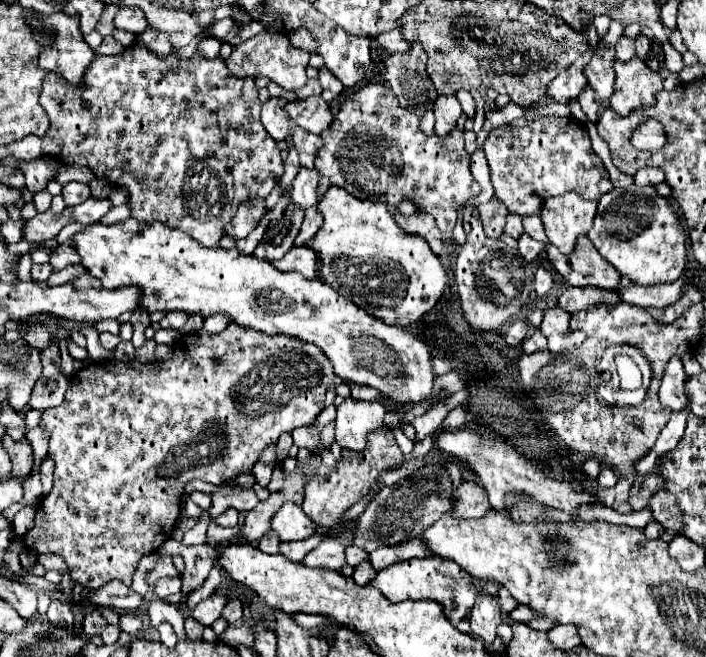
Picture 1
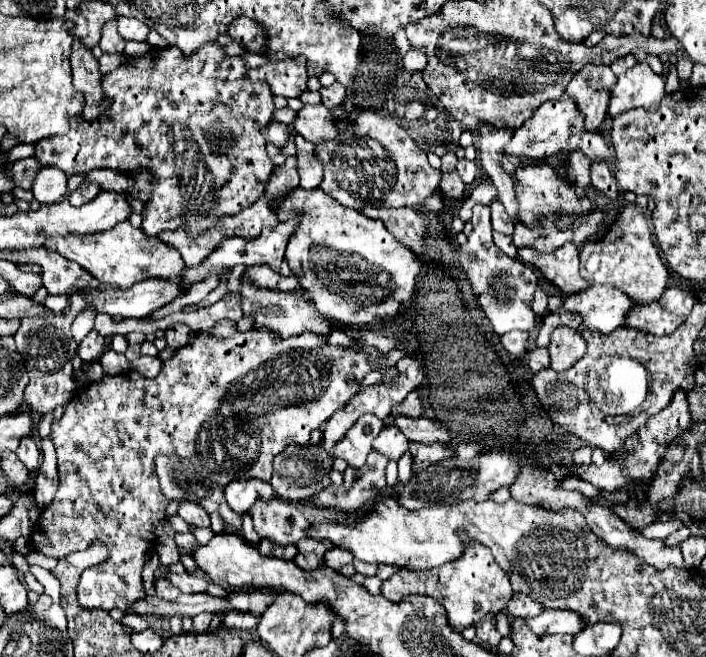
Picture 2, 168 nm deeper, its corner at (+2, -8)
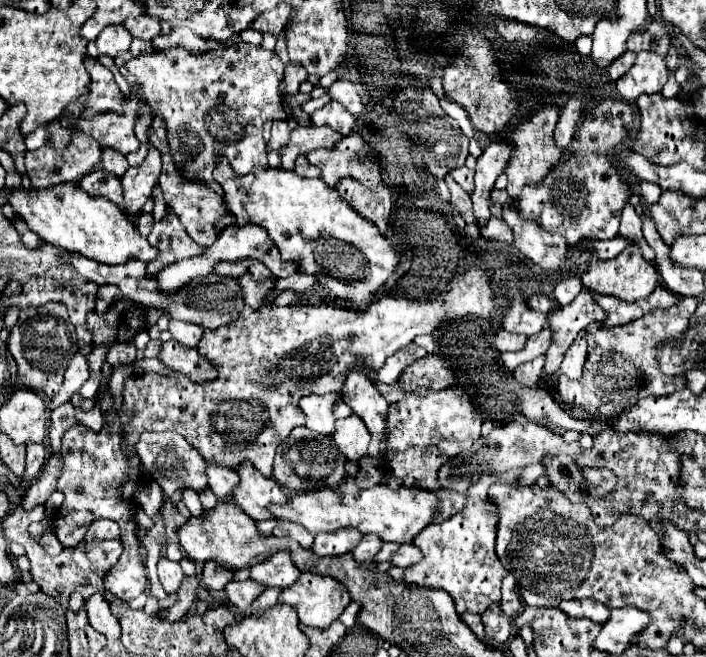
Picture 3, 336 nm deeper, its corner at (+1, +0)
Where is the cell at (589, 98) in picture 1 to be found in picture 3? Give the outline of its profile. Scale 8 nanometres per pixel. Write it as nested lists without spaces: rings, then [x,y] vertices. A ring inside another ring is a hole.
[[[625,202],[623,206],[623,214],[621,214],[621,234],[625,238],[629,238],[631,242],[637,242],[639,246],[645,244],[645,238],[641,234],[641,218],[637,216],[635,208],[631,206],[631,202]]]

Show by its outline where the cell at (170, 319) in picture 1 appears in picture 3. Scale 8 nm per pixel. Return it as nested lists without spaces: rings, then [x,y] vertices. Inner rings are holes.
[[[169,320],[169,332],[171,332],[171,338],[173,338],[173,340],[195,348],[197,342],[199,342],[199,338],[201,338],[203,328],[201,328],[199,324],[193,324],[193,322]]]

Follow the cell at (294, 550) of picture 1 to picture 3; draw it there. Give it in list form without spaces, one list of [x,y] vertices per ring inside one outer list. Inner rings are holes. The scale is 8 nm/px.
[[[353,528],[337,530],[333,534],[317,534],[311,550],[317,556],[339,556],[339,554],[347,554],[359,542],[359,538],[361,538],[361,534],[357,530],[353,530]]]

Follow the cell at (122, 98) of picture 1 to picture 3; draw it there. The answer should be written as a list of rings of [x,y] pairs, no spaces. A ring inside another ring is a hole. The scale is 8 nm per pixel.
[[[245,42],[199,54],[173,48],[131,58],[125,66],[137,80],[131,90],[139,88],[143,90],[143,96],[131,94],[125,98],[121,114],[108,112],[97,114],[89,120],[73,120],[73,128],[65,130],[57,122],[51,124],[47,144],[55,152],[65,152],[71,144],[71,136],[83,130],[101,142],[101,148],[109,146],[129,154],[141,146],[133,128],[139,118],[139,108],[147,106],[151,112],[159,112],[165,118],[167,140],[177,170],[183,172],[187,180],[197,178],[197,182],[209,182],[213,192],[221,198],[225,192],[221,186],[217,186],[213,168],[223,156],[229,160],[235,174],[249,174],[253,168],[269,166],[267,148],[261,134],[263,124],[283,114],[281,92],[277,94],[277,84],[283,78],[283,62],[275,52],[257,46],[251,48],[251,44]]]

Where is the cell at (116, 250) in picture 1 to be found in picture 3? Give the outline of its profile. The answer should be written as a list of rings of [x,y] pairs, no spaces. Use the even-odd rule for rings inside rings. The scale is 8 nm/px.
[[[57,184],[47,190],[11,190],[9,202],[15,212],[27,222],[27,226],[39,234],[47,244],[65,248],[69,252],[79,252],[101,264],[125,264],[129,258],[143,262],[153,262],[157,258],[157,248],[137,234],[133,220],[125,216],[117,204],[107,198],[93,198],[85,194],[77,184]]]

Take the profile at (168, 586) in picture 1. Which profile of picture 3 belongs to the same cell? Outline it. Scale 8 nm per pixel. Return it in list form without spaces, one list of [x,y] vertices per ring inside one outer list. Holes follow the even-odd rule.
[[[165,556],[159,560],[157,564],[159,568],[159,582],[163,584],[163,588],[169,592],[169,594],[175,594],[181,586],[181,580],[183,580],[183,570],[177,562],[171,562],[167,560]]]

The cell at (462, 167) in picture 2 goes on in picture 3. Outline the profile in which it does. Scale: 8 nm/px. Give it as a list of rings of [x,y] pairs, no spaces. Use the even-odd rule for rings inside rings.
[[[459,166],[451,172],[451,176],[461,184],[461,188],[465,192],[471,192],[473,190],[473,176],[475,176],[475,170],[467,168],[467,166]]]

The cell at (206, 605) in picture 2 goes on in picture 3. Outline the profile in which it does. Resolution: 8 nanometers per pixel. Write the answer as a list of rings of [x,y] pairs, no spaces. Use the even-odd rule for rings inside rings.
[[[245,580],[245,582],[229,582],[229,586],[225,586],[225,596],[227,600],[239,608],[241,612],[247,612],[251,602],[263,592],[265,588],[253,580]]]

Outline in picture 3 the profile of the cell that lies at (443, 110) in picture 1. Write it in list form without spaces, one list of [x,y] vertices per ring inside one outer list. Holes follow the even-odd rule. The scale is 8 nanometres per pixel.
[[[445,174],[445,182],[447,182],[449,190],[451,190],[453,208],[455,208],[455,210],[461,210],[461,212],[471,210],[471,198],[469,198],[469,194],[451,178],[451,174]]]

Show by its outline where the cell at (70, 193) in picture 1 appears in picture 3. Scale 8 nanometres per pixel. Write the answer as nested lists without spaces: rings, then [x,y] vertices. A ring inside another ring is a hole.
[[[97,168],[97,170],[89,172],[89,174],[85,174],[85,178],[81,178],[79,184],[81,184],[81,190],[85,190],[93,198],[105,196],[107,200],[115,202],[117,206],[123,206],[121,182],[119,182],[119,178],[115,174]]]

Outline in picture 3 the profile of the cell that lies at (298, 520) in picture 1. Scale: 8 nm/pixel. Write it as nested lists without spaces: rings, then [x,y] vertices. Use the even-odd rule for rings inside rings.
[[[243,462],[237,470],[241,476],[241,484],[233,490],[235,502],[249,514],[253,520],[275,520],[269,514],[271,504],[287,504],[289,496],[273,478],[265,478],[251,466],[251,462]]]

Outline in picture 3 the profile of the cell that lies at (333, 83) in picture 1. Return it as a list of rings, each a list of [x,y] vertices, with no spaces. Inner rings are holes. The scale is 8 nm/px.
[[[337,80],[329,90],[327,90],[327,96],[331,100],[337,100],[341,102],[351,114],[355,116],[361,116],[363,112],[363,104],[361,104],[361,98],[355,90],[355,86],[351,82],[345,82],[345,80]]]

